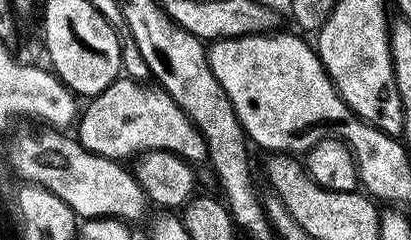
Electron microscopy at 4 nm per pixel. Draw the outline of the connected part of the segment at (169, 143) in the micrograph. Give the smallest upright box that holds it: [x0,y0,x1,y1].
[75,77,209,165]

